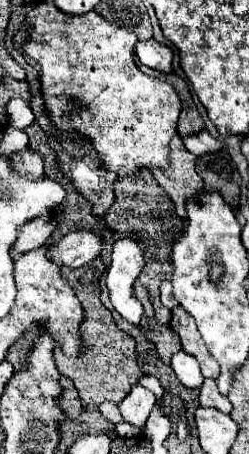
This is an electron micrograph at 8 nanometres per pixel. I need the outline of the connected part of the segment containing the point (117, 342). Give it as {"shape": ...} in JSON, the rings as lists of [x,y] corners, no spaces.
{"shape":[[[100,258],[92,260],[92,264],[88,264],[84,268],[76,268],[76,270],[62,268],[62,278],[70,284],[70,288],[74,290],[76,298],[80,300],[80,304],[84,308],[84,318],[80,322],[80,336],[82,336],[82,342],[86,344],[86,348],[82,348],[80,356],[76,356],[76,358],[66,356],[60,346],[54,348],[56,366],[58,366],[60,374],[74,380],[74,386],[80,392],[84,408],[100,406],[106,400],[120,404],[120,400],[124,400],[124,396],[128,396],[132,386],[138,384],[138,380],[142,378],[142,370],[136,362],[136,342],[134,342],[134,338],[128,336],[126,332],[122,332],[114,324],[110,310],[100,302],[100,288],[98,288],[96,282],[102,274],[96,274],[94,280],[90,280],[90,282],[82,280],[88,268],[100,268],[100,272],[104,272],[104,264],[102,264]]]}

